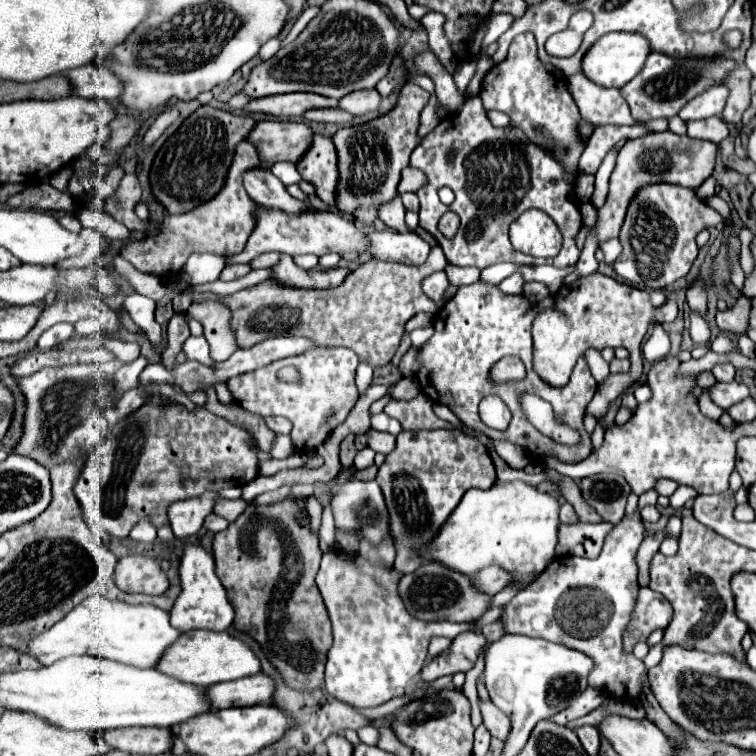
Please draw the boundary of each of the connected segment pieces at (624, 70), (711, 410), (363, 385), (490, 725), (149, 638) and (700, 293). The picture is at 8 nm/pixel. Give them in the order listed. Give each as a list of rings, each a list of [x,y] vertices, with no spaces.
[[[612,32],[602,36],[590,50],[588,56],[584,58],[584,74],[606,88],[622,88],[624,84],[628,84],[636,74],[640,74],[640,70],[646,64],[646,58],[650,54],[650,44],[642,34],[636,32]]]
[[[702,390],[702,394],[700,394],[700,410],[704,412],[704,416],[712,416],[712,418],[720,418],[724,412],[718,404],[712,402],[708,390]]]
[[[360,360],[358,370],[356,370],[356,386],[358,386],[360,392],[364,392],[364,390],[370,386],[370,382],[372,382],[372,372],[374,372],[374,366],[368,364],[368,362],[364,362],[364,360]]]
[[[480,702],[480,710],[482,710],[482,718],[484,718],[484,724],[486,724],[488,732],[494,738],[504,742],[510,734],[510,728],[512,728],[510,718],[504,712],[500,712],[492,702]]]
[[[90,596],[50,630],[34,638],[28,646],[28,654],[38,658],[44,666],[68,656],[88,654],[138,668],[156,668],[164,652],[178,640],[180,634],[182,632],[170,624],[170,614],[154,604],[126,604],[104,596]]]
[[[698,278],[686,292],[686,302],[692,310],[696,310],[700,316],[706,314],[706,280]]]

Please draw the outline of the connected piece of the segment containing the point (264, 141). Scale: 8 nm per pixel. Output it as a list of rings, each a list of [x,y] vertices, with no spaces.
[[[264,120],[256,124],[248,142],[256,146],[260,158],[266,164],[276,164],[276,162],[298,164],[304,158],[304,154],[310,150],[312,138],[314,130],[306,122]]]

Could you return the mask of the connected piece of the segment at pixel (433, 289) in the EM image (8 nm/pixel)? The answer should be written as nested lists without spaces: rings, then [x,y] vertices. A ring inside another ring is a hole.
[[[434,272],[422,280],[422,290],[424,294],[434,300],[436,304],[444,306],[444,292],[448,288],[448,278],[446,272]]]

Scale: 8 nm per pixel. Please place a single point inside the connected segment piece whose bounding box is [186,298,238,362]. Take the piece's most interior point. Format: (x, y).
(215, 317)

